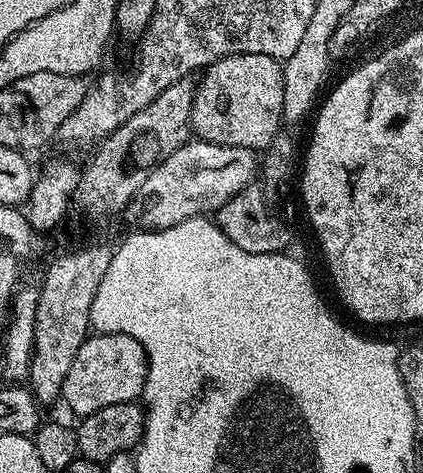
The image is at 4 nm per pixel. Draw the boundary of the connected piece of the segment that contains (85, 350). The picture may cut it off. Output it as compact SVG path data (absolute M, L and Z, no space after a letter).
M91 333L80 344L68 376L64 376L61 401L77 416L85 416L108 404L135 401L141 395L148 376L148 360L140 340L127 334Z

